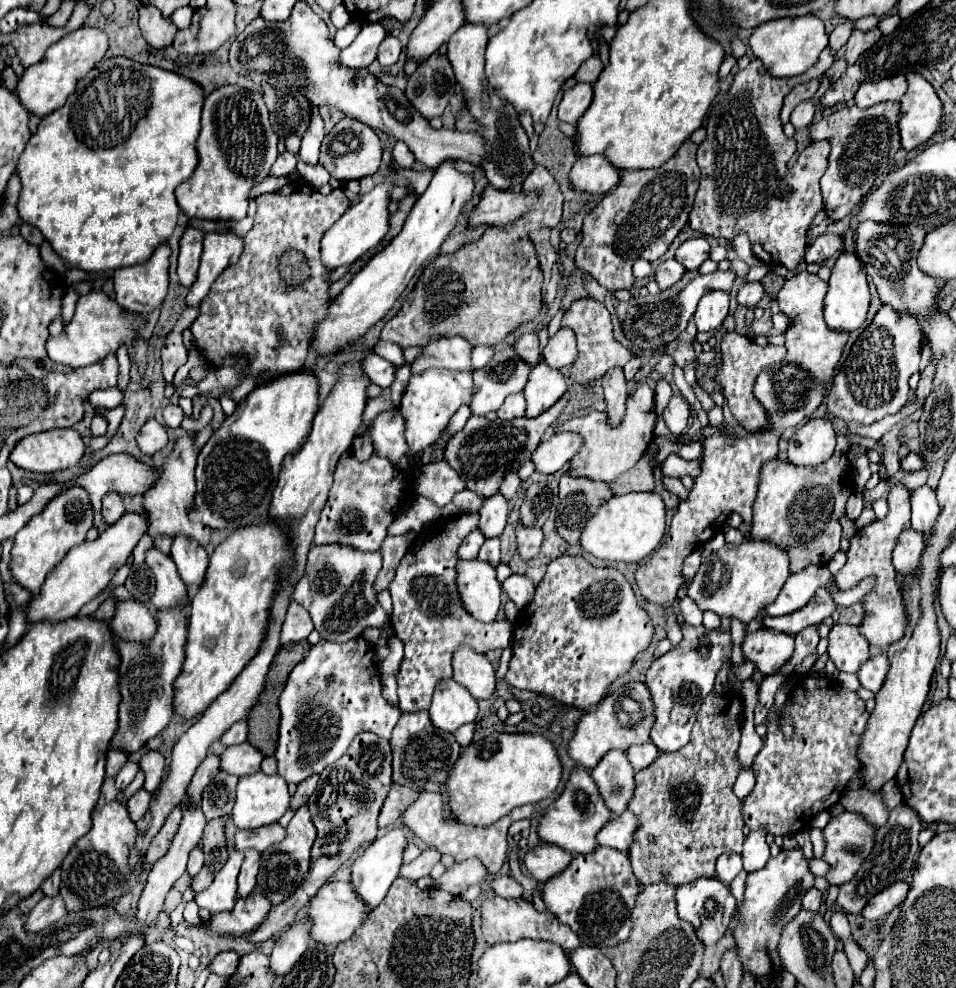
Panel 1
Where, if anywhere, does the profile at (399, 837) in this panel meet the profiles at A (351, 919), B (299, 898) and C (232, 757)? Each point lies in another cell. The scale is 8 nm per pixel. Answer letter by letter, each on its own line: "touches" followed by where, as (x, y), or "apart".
A: touches (358, 896)
B: touches (368, 844)
C: apart

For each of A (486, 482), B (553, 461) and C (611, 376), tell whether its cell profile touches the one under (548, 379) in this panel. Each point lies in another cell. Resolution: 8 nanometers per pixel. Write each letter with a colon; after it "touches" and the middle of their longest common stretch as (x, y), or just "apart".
A: touches (545, 410)
B: apart
C: apart

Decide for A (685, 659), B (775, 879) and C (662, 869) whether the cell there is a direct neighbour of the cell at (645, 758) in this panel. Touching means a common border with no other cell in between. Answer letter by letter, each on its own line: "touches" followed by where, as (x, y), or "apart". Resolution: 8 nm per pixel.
A: touches (657, 746)
B: apart
C: touches (649, 764)

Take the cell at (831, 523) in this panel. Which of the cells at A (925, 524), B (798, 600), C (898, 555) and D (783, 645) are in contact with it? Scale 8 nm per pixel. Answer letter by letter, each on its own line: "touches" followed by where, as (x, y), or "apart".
A: apart
B: touches (807, 566)
C: apart
D: apart

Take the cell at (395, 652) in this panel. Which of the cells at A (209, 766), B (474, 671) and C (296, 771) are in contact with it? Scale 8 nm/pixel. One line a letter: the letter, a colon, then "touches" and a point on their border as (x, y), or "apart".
A: apart
B: apart
C: touches (378, 669)

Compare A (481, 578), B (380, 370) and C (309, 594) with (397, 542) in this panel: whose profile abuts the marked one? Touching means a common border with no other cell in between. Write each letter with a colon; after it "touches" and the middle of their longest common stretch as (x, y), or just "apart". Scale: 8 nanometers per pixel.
A: apart
B: apart
C: touches (379, 571)

